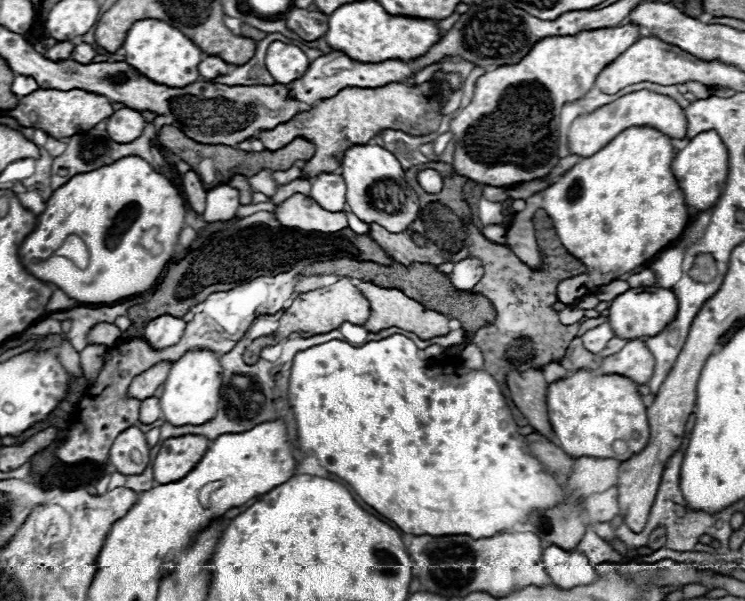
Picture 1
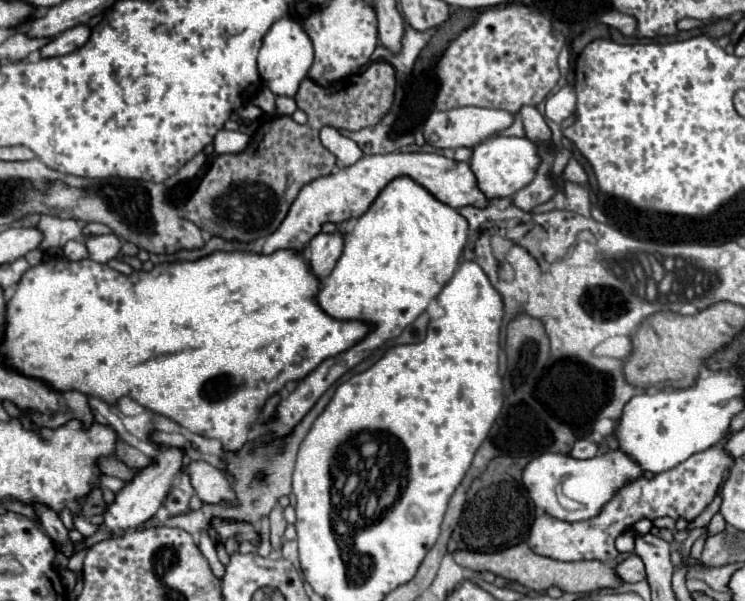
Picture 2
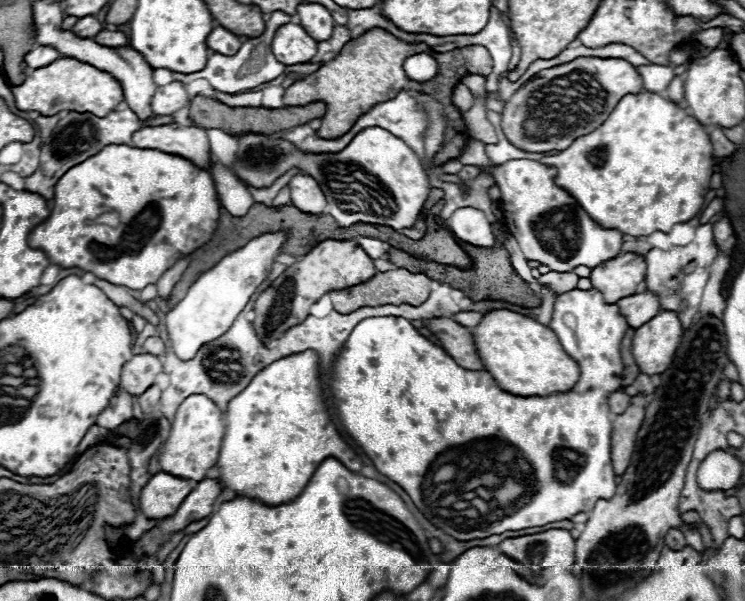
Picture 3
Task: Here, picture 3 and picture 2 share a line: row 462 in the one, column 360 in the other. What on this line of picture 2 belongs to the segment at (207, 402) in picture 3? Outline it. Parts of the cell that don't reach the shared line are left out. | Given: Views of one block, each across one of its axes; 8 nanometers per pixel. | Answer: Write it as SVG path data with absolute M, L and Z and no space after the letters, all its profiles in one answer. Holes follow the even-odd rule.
M396 152L384 156L368 156L348 168L342 168L336 174L328 174L306 184L296 196L294 204L290 206L286 218L282 220L280 230L270 234L270 238L266 240L262 254L272 254L278 248L304 250L310 238L314 238L314 234L320 232L320 226L324 222L344 222L350 220L352 216L362 216L370 208L370 202L374 202L374 198L382 192L382 186L386 186L386 182L402 174L426 186L430 194L434 194L438 200L446 202L452 208L462 208L462 206L486 208L490 204L490 200L478 188L476 176L468 162L454 162L452 158L446 158L442 154L428 154L428 152L414 152L414 154Z

